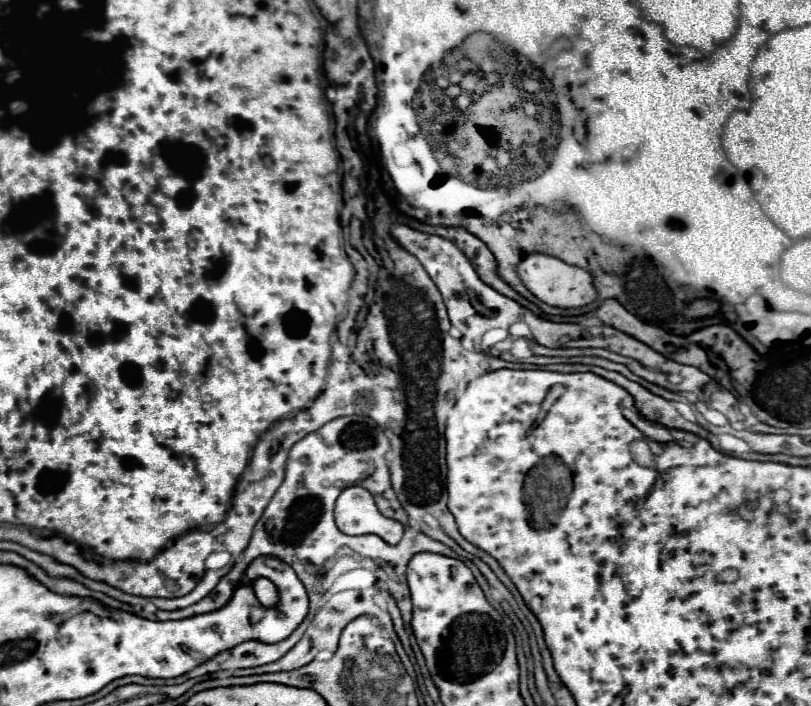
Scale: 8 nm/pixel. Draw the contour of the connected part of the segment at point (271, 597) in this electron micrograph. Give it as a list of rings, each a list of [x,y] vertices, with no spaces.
[[[258,578],[252,584],[252,588],[254,588],[254,594],[256,594],[256,598],[260,600],[262,606],[272,608],[272,606],[276,606],[276,602],[280,602],[278,590],[276,590],[276,586],[268,578]]]

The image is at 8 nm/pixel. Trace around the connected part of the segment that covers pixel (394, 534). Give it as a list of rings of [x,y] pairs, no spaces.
[[[362,486],[344,488],[334,508],[336,526],[344,534],[368,534],[374,532],[388,544],[396,546],[402,540],[402,524],[382,516],[374,504],[372,494]]]

